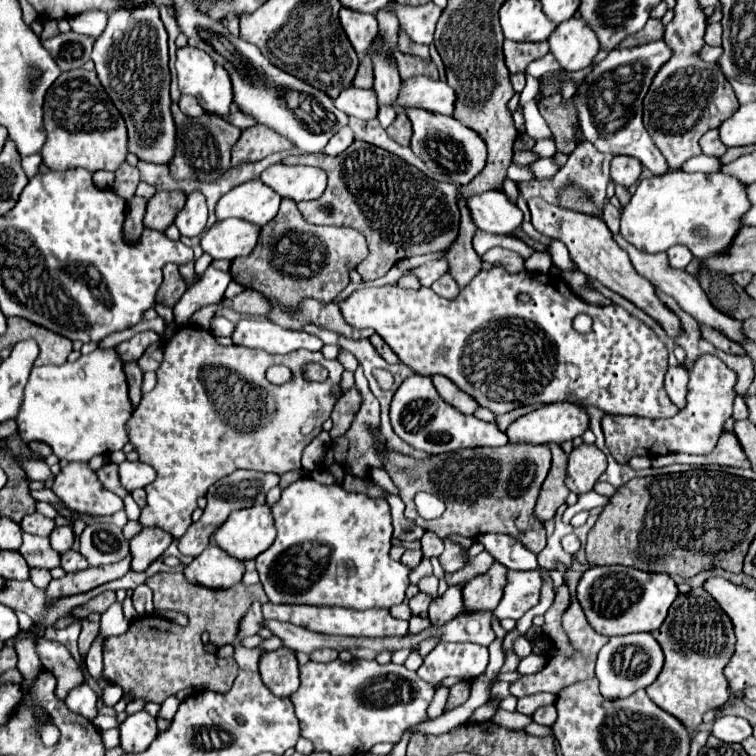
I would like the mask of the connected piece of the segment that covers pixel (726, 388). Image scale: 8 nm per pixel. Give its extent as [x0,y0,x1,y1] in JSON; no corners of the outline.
[601,356,737,464]

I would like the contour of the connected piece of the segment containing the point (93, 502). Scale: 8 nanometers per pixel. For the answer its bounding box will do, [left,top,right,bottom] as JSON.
[53,462,123,516]

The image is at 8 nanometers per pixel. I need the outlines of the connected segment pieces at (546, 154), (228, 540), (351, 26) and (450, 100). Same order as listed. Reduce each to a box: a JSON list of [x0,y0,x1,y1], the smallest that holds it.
[[533,140,557,158],[211,504,275,560],[339,6,377,56],[397,76,457,114]]

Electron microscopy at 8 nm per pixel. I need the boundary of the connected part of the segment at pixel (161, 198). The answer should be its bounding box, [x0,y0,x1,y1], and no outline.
[145,192,187,230]

